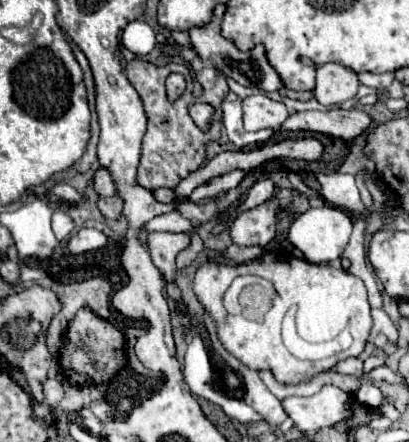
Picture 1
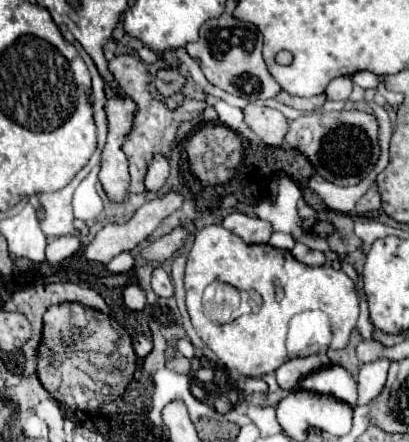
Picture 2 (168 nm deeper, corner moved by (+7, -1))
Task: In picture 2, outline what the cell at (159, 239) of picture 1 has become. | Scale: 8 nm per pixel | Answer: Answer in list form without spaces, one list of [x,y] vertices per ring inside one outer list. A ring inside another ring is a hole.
[[[156,267],[152,273],[152,289],[160,297],[172,297],[174,295],[174,285],[170,281],[170,275],[162,267]]]

